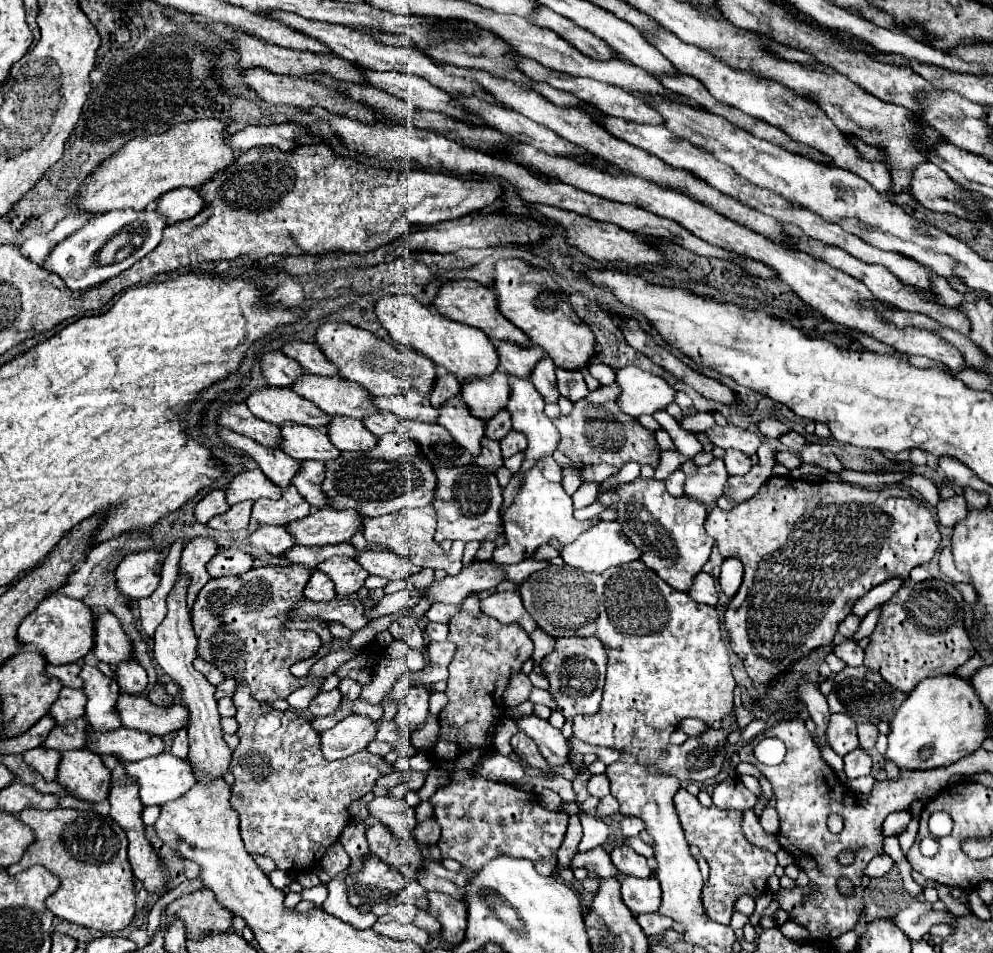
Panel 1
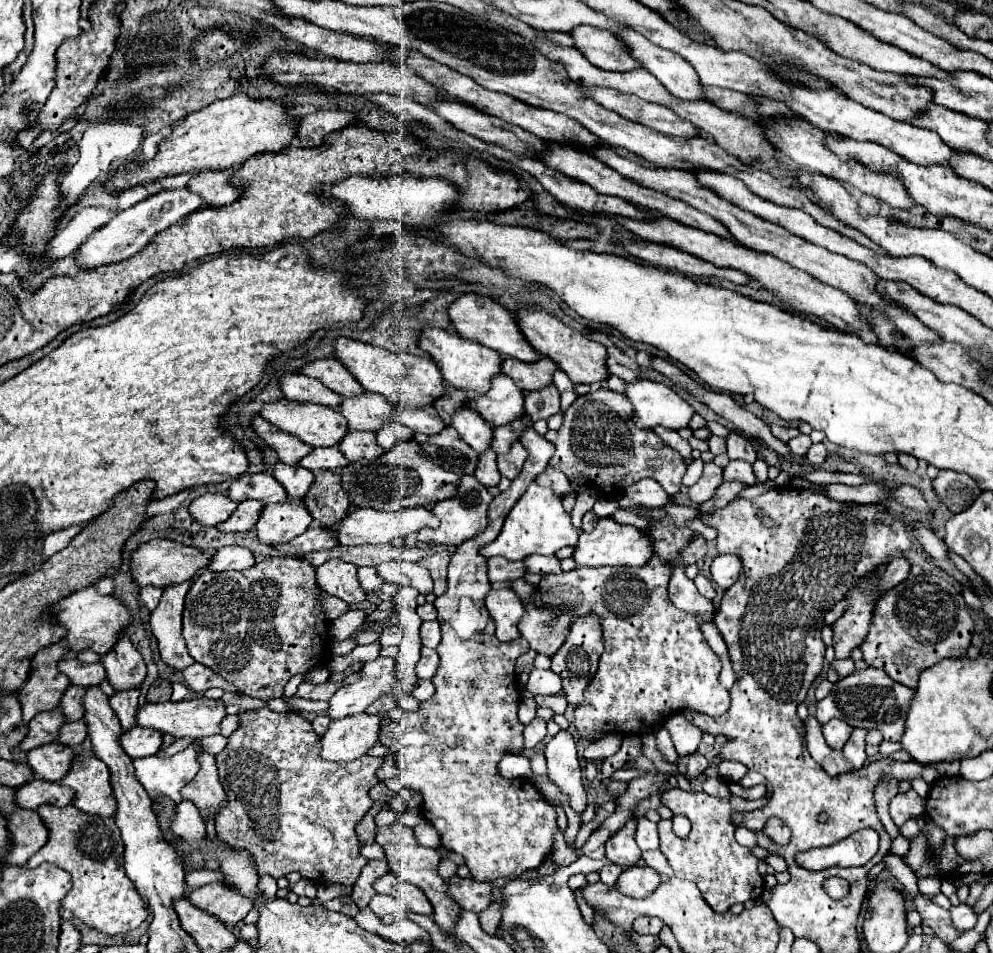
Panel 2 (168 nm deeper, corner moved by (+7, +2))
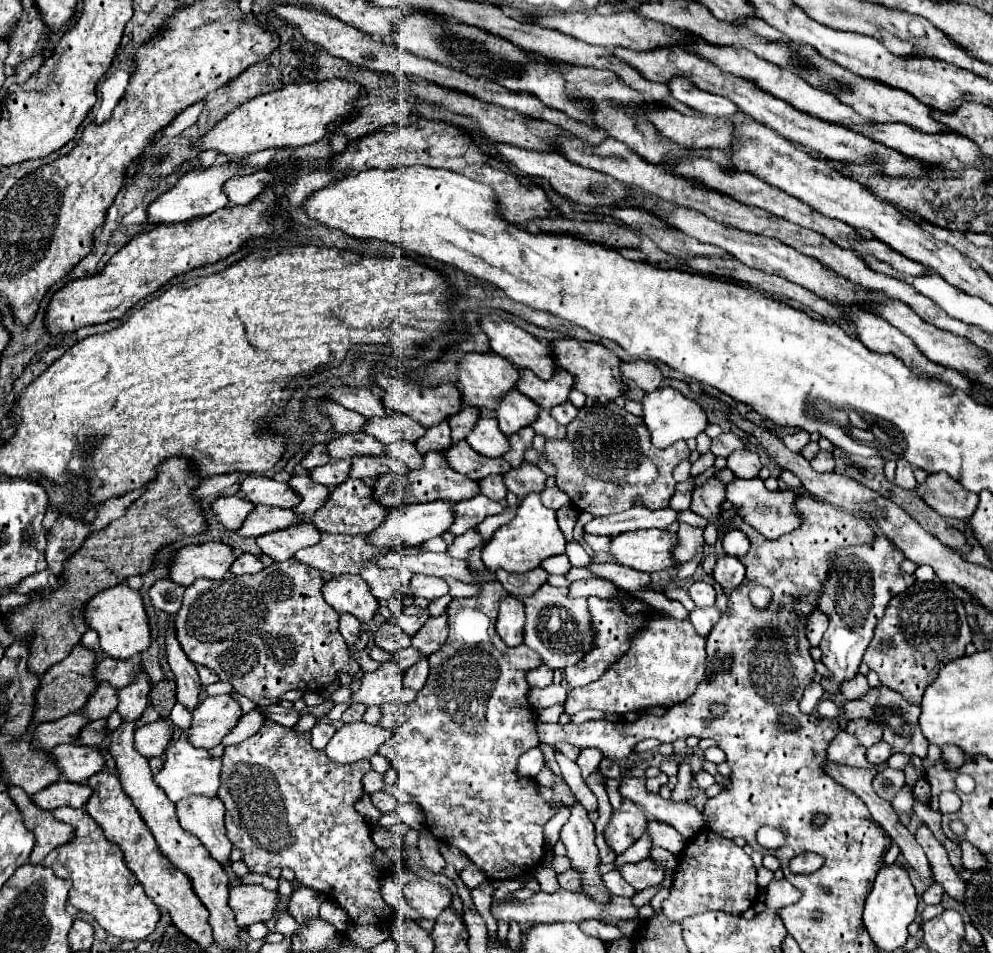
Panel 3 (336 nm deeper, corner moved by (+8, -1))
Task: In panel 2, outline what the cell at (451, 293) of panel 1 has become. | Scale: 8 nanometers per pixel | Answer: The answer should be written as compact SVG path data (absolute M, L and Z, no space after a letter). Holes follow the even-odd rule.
M463 294L449 306L449 316L451 316L451 322L453 322L455 330L459 332L459 336L479 342L491 350L497 350L497 352L501 352L503 358L517 358L523 362L539 360L539 354L533 350L533 346L527 342L525 334L519 330L517 318L491 298L483 298L477 294Z

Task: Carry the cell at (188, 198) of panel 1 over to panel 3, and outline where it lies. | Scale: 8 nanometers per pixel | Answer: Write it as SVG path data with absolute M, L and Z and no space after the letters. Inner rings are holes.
M262 169L262 171L252 173L252 175L240 175L240 177L236 175L236 177L228 179L222 185L222 189L234 205L248 205L264 191L264 187L268 187L272 183L274 183L272 173Z

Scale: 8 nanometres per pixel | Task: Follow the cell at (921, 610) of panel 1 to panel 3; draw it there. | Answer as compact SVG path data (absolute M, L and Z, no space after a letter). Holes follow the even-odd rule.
M914 581L914 585L910 585L910 589L906 589L904 593L890 599L882 621L878 621L878 625L876 625L874 639L868 645L864 655L866 655L868 667L878 673L878 677L884 685L898 689L910 703L920 705L922 693L924 693L926 685L930 685L930 681L934 681L938 669L944 663L948 663L956 657L962 657L964 649L970 641L972 641L972 631L968 627L964 603L960 601L960 597L956 597L952 593L952 589L942 581Z

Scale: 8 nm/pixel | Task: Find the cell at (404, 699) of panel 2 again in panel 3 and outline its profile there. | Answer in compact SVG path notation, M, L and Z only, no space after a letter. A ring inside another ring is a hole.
M388 661L380 665L374 673L366 673L362 677L360 689L352 693L352 703L362 703L366 707L378 705L382 707L384 703L394 703L400 697L402 691L402 679L400 679L400 669L394 661Z

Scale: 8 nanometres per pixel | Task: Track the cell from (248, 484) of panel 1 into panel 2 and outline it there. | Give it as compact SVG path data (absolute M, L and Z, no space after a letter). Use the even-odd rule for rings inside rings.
M261 472L261 474L243 474L237 480L233 480L229 488L229 498L237 502L256 499L265 504L273 504L273 502L283 502L289 496L271 474Z

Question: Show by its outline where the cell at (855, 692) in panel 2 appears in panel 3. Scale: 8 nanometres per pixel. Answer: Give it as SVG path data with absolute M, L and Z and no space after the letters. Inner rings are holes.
M882 685L882 687L872 687L866 695L846 701L844 707L844 719L854 721L854 719L868 719L884 729L884 741L892 747L894 753L906 753L906 755L918 755L920 759L926 757L928 741L922 737L922 731L918 729L918 717L920 717L920 707L908 703L902 693Z

